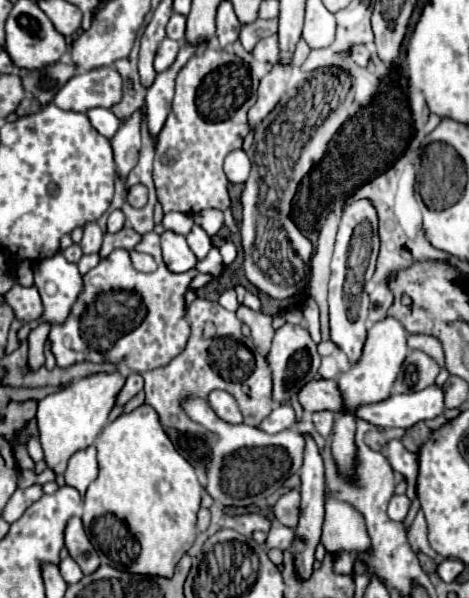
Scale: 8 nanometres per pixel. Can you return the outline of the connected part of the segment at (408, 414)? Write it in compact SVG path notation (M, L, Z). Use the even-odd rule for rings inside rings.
M430 385L424 391L396 395L392 393L386 401L364 405L356 411L358 419L364 419L378 427L402 427L408 429L418 421L434 419L444 411L444 389Z

